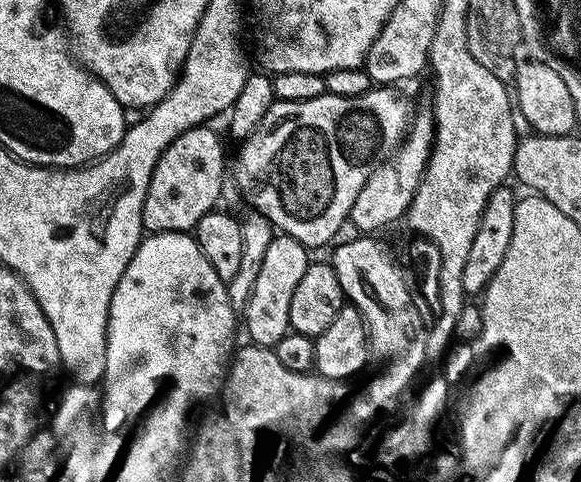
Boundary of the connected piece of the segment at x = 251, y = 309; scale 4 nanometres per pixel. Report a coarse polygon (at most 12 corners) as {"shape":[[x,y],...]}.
{"shape":[[289,234],[267,244],[243,307],[255,346],[290,333],[291,295],[311,261]]}

